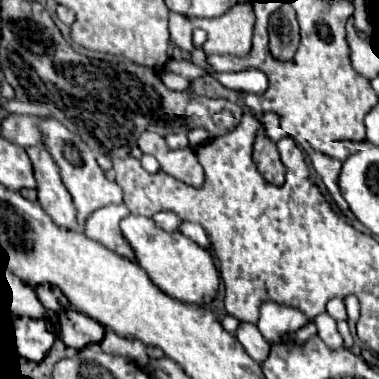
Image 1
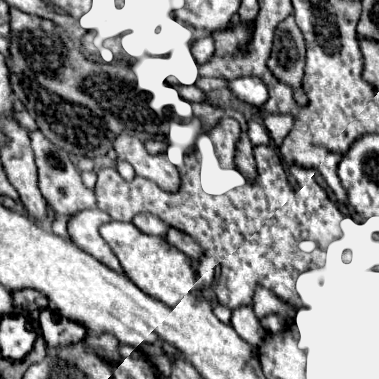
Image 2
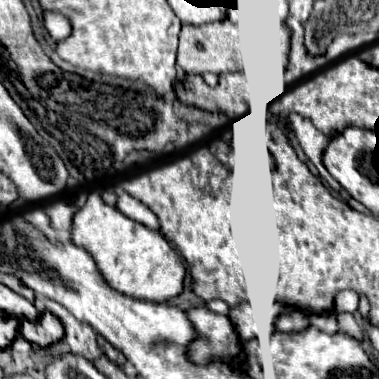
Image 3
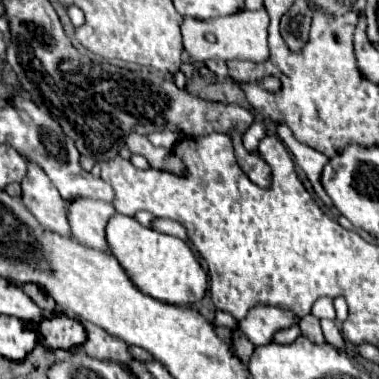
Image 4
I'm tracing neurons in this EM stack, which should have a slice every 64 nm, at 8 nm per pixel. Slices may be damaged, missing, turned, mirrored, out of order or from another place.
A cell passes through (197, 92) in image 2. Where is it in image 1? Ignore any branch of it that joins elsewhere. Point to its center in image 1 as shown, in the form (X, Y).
(178, 83)

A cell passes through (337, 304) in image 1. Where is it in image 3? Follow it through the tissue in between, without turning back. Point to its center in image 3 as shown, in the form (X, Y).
(347, 301)

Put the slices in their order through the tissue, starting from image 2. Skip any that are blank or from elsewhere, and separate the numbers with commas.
2, 1, 4, 3

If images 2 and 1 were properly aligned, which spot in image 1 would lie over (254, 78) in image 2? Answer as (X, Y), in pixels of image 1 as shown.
(250, 67)

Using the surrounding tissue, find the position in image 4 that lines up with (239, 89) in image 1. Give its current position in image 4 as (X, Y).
(252, 92)

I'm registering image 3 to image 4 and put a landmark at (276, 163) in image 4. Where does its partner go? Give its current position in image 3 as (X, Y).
(281, 145)

